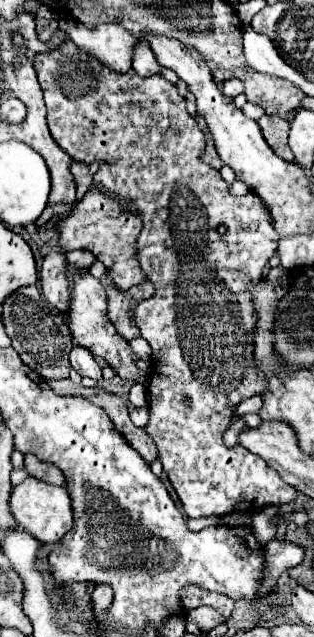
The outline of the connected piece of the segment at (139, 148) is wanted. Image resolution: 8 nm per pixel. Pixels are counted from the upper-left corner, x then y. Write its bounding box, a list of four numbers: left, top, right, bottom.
[35,39,297,517]

